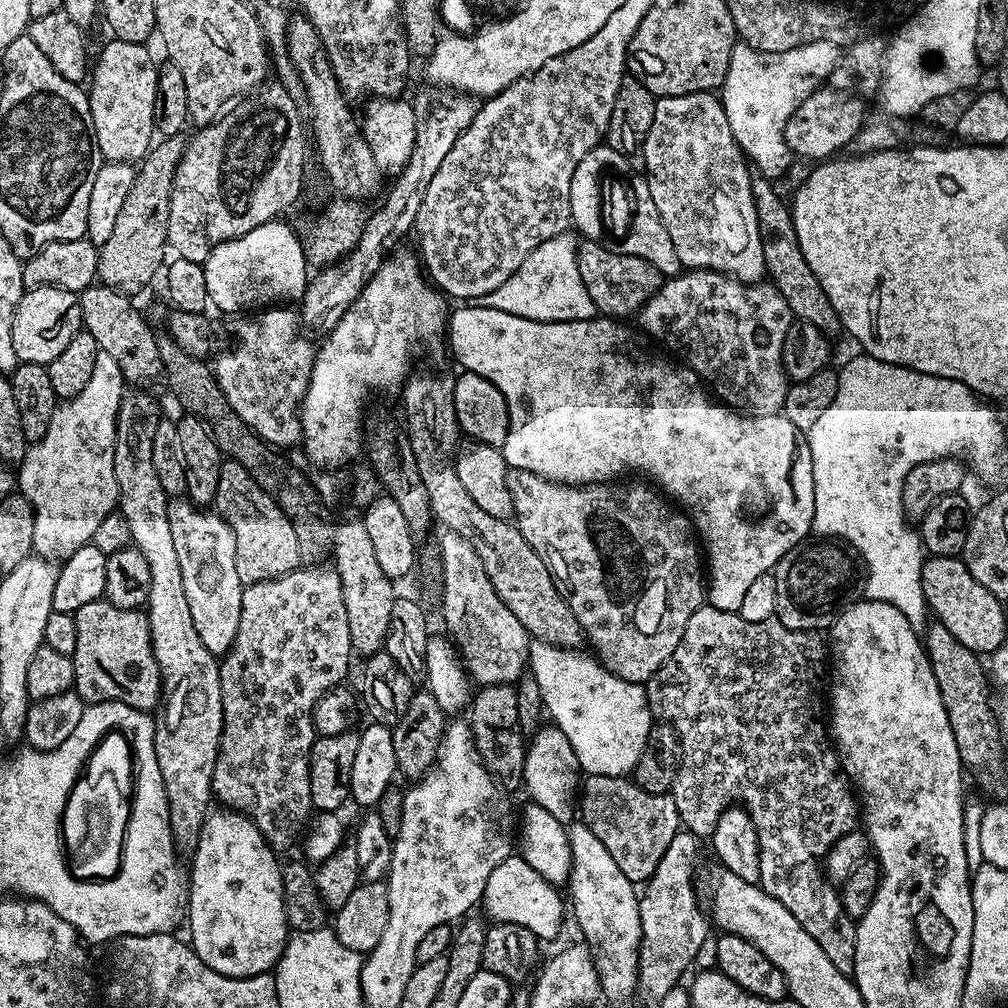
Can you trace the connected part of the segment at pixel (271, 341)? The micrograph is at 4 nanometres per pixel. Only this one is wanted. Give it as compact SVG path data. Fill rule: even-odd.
M272 306L261 311L257 320L244 318L236 328L236 345L214 363L216 381L226 394L226 402L266 444L280 450L301 443L302 429L298 411L304 391L312 377L317 349L300 333L302 320L288 306Z

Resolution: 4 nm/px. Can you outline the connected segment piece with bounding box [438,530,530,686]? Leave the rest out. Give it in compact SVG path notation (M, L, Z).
M441 531L438 544L441 561L439 579L444 580L444 624L448 627L447 635L458 649L459 659L462 661L469 677L477 685L511 684L515 685L521 676L525 675L528 665L528 645L530 635L522 622L510 612L508 606L495 593L482 560L478 558L470 542L454 532Z

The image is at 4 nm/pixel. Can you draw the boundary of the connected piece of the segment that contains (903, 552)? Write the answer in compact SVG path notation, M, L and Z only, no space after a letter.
M867 354L859 355L854 357L844 369L839 369L840 381L834 402L830 402L830 407L818 417L818 422L814 422L814 426L806 429L812 465L814 466L814 518L812 519L812 526L821 537L849 540L860 551L860 556L866 565L867 576L864 581L864 596L878 602L890 602L890 606L898 606L900 615L906 618L906 622L910 622L912 628L920 630L925 627L930 614L922 594L922 566L926 556L922 551L917 529L913 527L902 510L902 482L906 478L906 474L910 474L910 470L914 470L914 466L925 464L931 460L956 458L961 455L959 452L968 452L973 466L978 471L992 472L996 468L996 459L1000 456L1000 447L1004 444L1004 432L1000 429L999 418L987 408L989 405L962 382L950 378L938 378L934 374L922 374L918 370L910 370L897 364L887 364L881 360L875 360L873 356Z

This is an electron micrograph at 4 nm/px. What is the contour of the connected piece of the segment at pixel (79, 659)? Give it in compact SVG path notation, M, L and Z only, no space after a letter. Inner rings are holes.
M103 598L86 602L86 606L82 606L82 610L74 615L78 626L78 646L74 646L74 654L71 656L76 675L75 692L86 702L123 700L131 708L151 713L162 700L162 677L152 649L152 634L147 615L134 608L122 610Z

